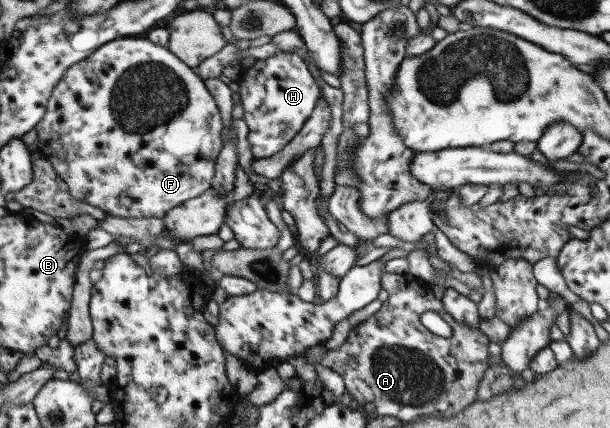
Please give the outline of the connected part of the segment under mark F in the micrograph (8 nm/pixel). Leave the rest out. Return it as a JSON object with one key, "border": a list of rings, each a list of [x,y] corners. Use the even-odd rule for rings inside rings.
{"border":[[[121,37],[118,40],[107,42],[94,54],[71,66],[61,81],[55,86],[47,104],[47,110],[36,124],[38,133],[37,151],[42,158],[47,159],[59,177],[67,183],[69,193],[73,197],[88,202],[105,211],[107,216],[117,216],[126,219],[155,217],[163,219],[169,210],[181,206],[190,198],[201,196],[211,189],[214,176],[215,162],[224,146],[226,131],[223,127],[223,118],[211,93],[193,68],[182,62],[177,55],[170,52],[167,47],[158,46],[147,38]]]}

